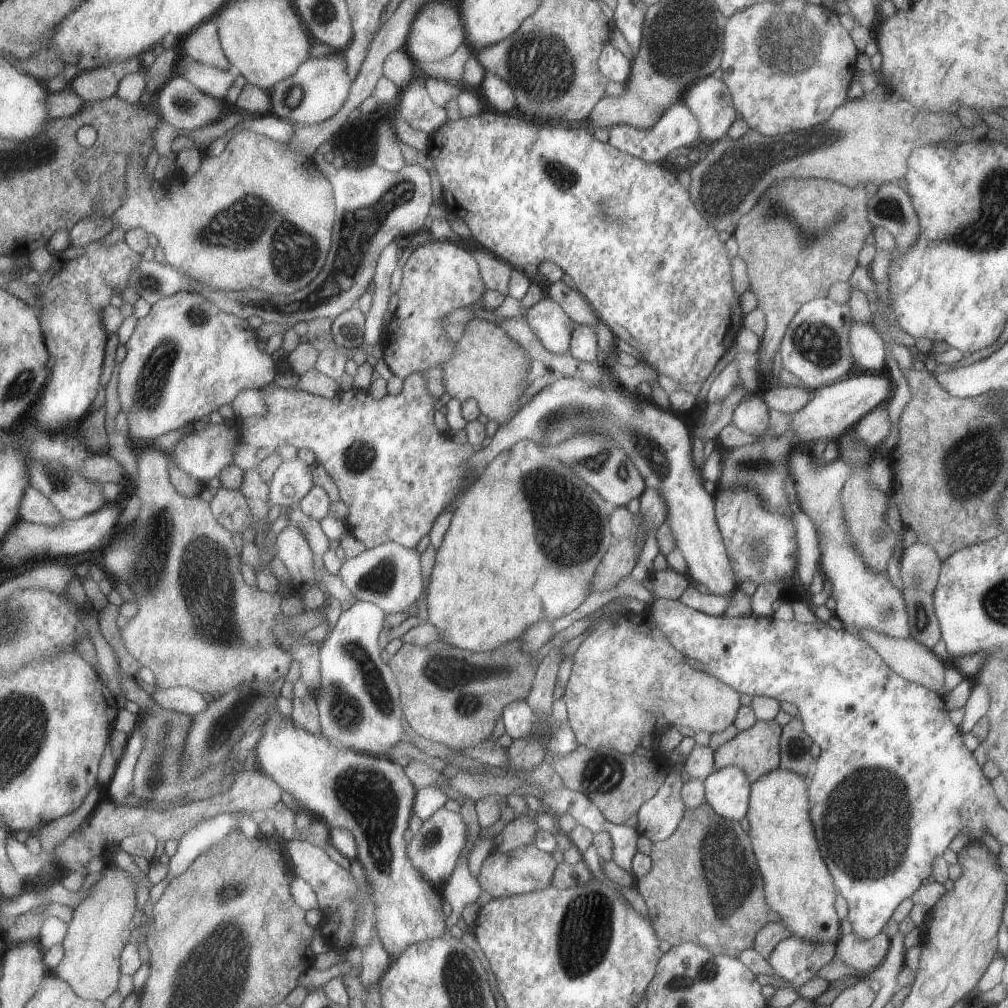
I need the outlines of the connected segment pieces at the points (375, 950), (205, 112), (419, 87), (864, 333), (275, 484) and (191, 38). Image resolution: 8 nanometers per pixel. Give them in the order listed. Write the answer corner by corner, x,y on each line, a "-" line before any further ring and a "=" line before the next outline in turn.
378,934
361,951
363,969
358,978
367,989
372,983
378,983
381,980
392,960
=
175,75
158,96
159,116
175,128
200,128
222,118
222,101
194,87
185,77
=
418,72
400,94
402,95
402,102
400,102
398,110
411,128
432,132
449,120
446,106
440,107
432,102
432,98
427,92
425,76
422,73
=
851,320
849,327
851,354
855,363
867,373
887,371
885,364
886,346
873,328
873,324
857,324
=
300,458
283,463
269,484
270,505
288,508
300,500
315,486
311,468
=
216,18
204,21
183,41
184,50
192,60
222,71
234,71
222,51

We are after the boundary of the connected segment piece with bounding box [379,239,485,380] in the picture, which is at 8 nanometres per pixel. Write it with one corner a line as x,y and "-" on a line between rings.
448,239
430,240
414,248
403,272
401,288
397,293
398,307
390,326
385,328
379,354
395,376
405,380
410,374
422,374
450,360
456,343
445,336
442,317
455,309
479,303
485,294
485,285
470,250

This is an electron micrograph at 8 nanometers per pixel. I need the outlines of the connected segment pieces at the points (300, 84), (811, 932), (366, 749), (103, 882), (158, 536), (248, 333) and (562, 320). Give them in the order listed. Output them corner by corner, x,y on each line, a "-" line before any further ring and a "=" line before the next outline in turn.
344,52
334,55
311,57
289,78
278,82
271,96
271,113
280,119
298,126
316,125
325,122
340,111
348,99
351,85
347,74
347,61
=
778,768
763,775
751,786
747,813
750,822
748,834
752,840
754,852
756,852
759,874
761,878
764,878
766,905
779,917
780,922
783,922
783,926
786,926
791,937
810,942
812,945
836,945
843,935
841,920
838,918
835,908
838,891
828,866
823,860
809,816
808,779
794,772
=
357,601
349,610
342,612
340,618
334,620
334,629
328,640
322,644
320,650
320,663
321,663
321,688
320,693
316,696
315,700
319,711
319,722
323,731
323,736
328,738
330,743
337,745
341,748
353,749
360,753
368,753
374,756
386,756
389,757
387,751
392,748
396,743
402,741
401,737
404,732
402,728
402,716
403,709
400,703
400,692
398,684
395,682
394,674
390,669
390,666
384,662
381,658
382,650
379,646
378,636
384,627
384,620
387,615
375,604
367,601
=
116,866
105,868
104,872
104,877
90,889
91,894
80,905
75,906
72,921
68,923
66,939
63,941
65,956
52,971
63,982
66,982
78,997
98,1000
102,1003
118,989
118,982
122,976
120,956
124,948
133,942
132,918
137,909
136,887
146,887
148,884
146,876
136,879
=
145,447
142,451
138,448
132,450
136,455
140,476
138,476
138,487
134,494
140,499
140,511
132,524
130,530
124,536
116,538
107,546
101,549
104,559
104,571
109,578
115,582
125,582
132,591
136,593
137,614
128,620
121,620
120,632
122,644
131,657
142,667
148,667
156,676
156,685
160,689
171,687
189,687
200,692
202,695
236,692
245,683
257,681
258,683
274,683
285,676
292,667
293,657
287,649
280,646
275,638
273,627
276,616
280,613
282,596
278,592
264,593
257,588
250,587
242,577
241,557
238,555
239,546
234,544
232,533
218,523
214,517
211,507
201,497
189,498
179,494
170,481
169,460
164,452
155,447
=
181,291
173,296
161,299
159,302
152,305
150,313
145,318
137,320
136,329
125,345
127,351
126,358
124,358
124,362
122,362
120,366
120,372
118,372
118,398
120,399
121,410
127,415
129,439
134,442
140,442
140,440
144,440
144,442
154,440
154,438
160,437
165,433
179,430
186,423
194,424
196,421
200,420
202,416
209,415
213,411
218,411
220,406
226,403
231,404
243,389
260,390
260,387
268,384
270,385
279,373
278,370
276,370
277,366
274,360
272,360
272,356
268,355
266,352
262,352
260,348
257,348
257,339
258,336
255,330
250,328
250,324
246,319
220,311
212,302
204,299
203,295
199,293
=
552,298
527,310
527,322
542,345
553,354
569,353
575,323

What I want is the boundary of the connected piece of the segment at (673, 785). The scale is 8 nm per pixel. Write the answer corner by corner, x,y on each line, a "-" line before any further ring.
676,764
670,766
657,794
639,809
635,830
653,844
669,838
680,825
685,812
681,796
683,782
681,774
675,769
678,767

